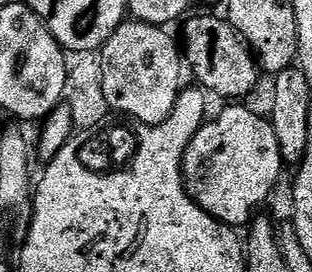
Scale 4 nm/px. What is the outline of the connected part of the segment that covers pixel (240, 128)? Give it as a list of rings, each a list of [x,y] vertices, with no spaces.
[[[236,102],[231,106],[224,106],[228,108],[222,109],[216,117],[213,115],[201,126],[198,134],[194,134],[184,155],[184,179],[192,199],[215,220],[233,226],[241,226],[240,224],[244,223],[247,225],[263,209],[260,207],[271,198],[280,175],[286,171],[282,150],[278,146],[278,134],[271,119],[267,115],[259,116],[242,105],[243,103]]]

